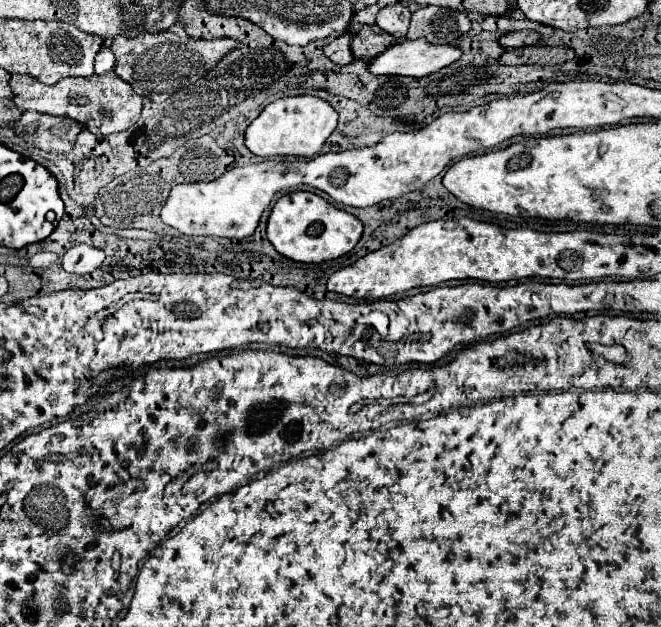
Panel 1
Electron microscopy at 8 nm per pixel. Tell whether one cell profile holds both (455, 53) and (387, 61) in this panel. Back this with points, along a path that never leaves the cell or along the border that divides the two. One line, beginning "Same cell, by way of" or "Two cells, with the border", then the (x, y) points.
Same cell, by way of (421, 60)

